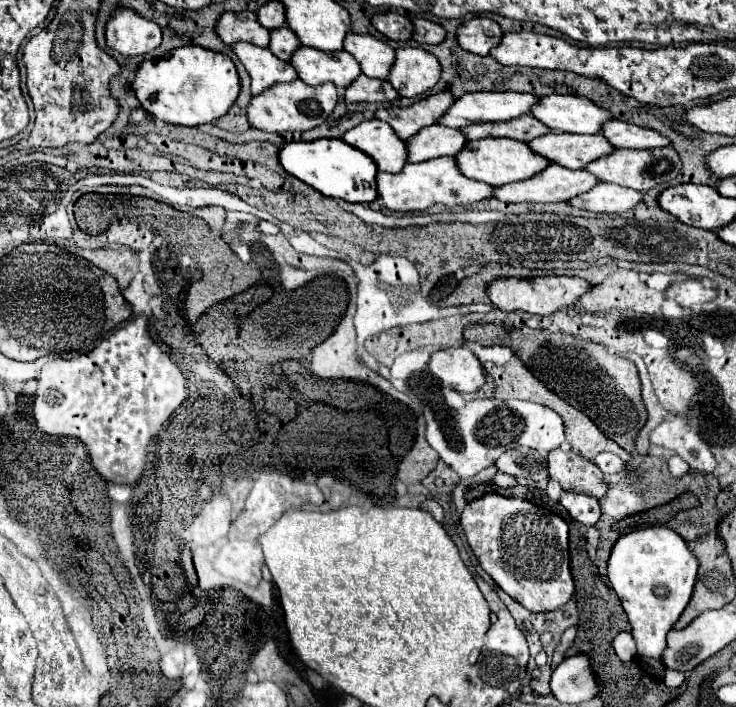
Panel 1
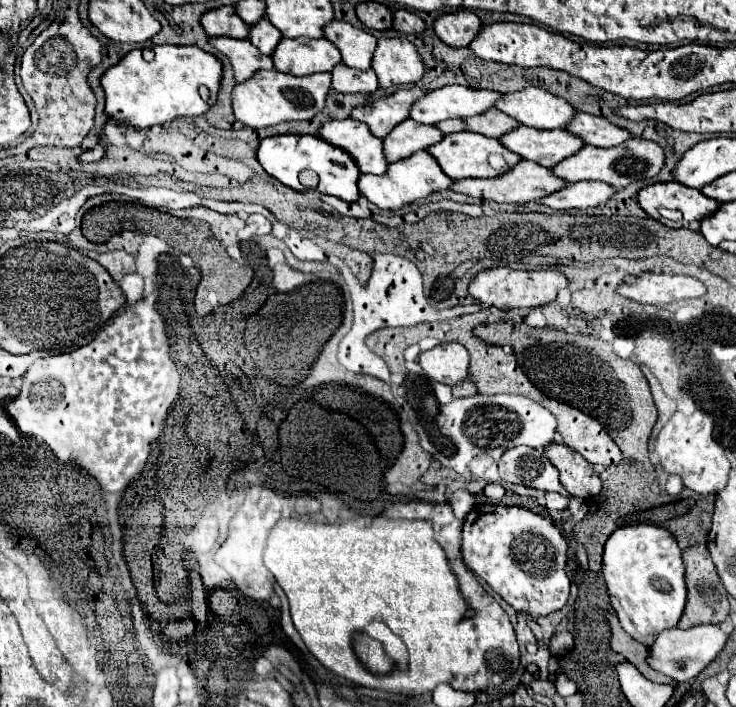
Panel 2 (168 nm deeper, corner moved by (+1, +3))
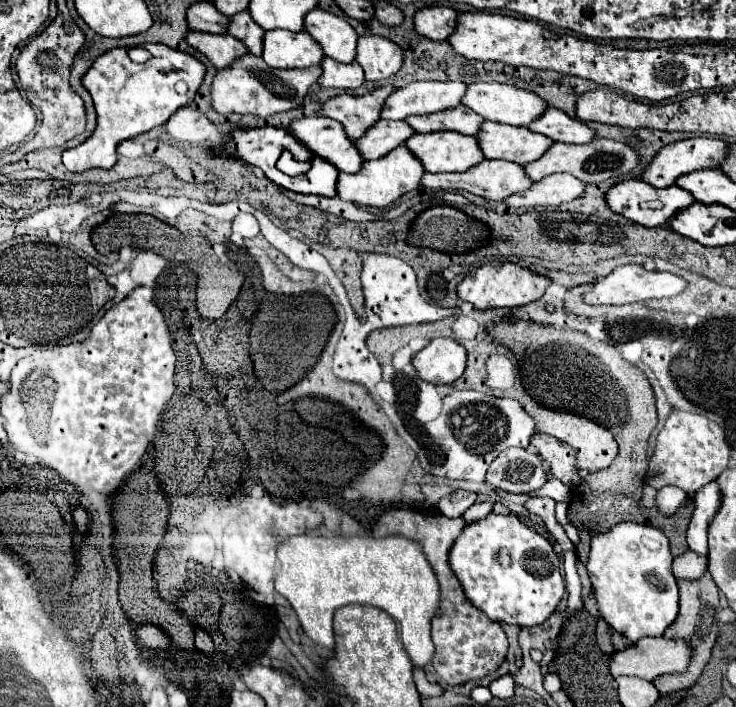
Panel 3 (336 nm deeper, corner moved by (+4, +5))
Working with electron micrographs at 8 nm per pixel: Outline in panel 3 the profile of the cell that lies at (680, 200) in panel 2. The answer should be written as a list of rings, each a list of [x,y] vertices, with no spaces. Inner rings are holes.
[[[628,179],[628,181],[622,181],[622,183],[608,189],[606,203],[614,213],[618,213],[618,215],[622,215],[622,217],[626,217],[638,225],[660,227],[660,225],[666,225],[672,219],[672,215],[676,215],[680,209],[684,209],[686,205],[690,205],[694,201],[678,185],[672,185],[666,189],[656,189],[652,185],[644,185],[642,181]]]

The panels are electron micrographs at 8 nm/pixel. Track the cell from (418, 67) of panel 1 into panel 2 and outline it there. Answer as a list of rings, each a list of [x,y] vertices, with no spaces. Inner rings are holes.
[[[379,39],[373,71],[379,77],[381,89],[399,89],[417,83],[427,67],[415,45],[407,39]]]

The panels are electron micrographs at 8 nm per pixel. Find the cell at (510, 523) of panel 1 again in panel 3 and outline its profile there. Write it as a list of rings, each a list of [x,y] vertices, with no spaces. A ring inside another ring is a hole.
[[[488,513],[484,519],[470,523],[458,535],[450,549],[450,569],[458,577],[468,601],[484,611],[492,621],[510,623],[518,627],[536,627],[542,625],[560,603],[566,592],[565,581],[560,575],[560,559],[554,553],[554,547],[542,537],[536,529],[524,525],[516,515],[496,515]]]

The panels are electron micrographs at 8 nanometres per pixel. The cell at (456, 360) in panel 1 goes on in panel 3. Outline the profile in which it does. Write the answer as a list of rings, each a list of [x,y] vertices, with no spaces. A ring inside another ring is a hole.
[[[432,339],[414,355],[412,365],[428,383],[454,383],[466,369],[466,349],[454,339]]]

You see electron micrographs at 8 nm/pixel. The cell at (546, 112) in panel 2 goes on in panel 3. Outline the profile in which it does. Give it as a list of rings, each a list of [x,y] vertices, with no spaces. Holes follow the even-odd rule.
[[[474,83],[468,85],[462,105],[478,113],[480,117],[506,125],[526,127],[532,119],[544,113],[546,105],[536,93],[516,89],[500,83]]]

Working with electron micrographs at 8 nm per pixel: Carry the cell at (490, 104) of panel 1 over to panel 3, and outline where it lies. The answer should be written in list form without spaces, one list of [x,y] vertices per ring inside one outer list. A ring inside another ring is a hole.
[[[416,81],[406,87],[394,89],[388,95],[380,119],[404,119],[408,115],[428,115],[460,105],[466,85],[462,81]]]

